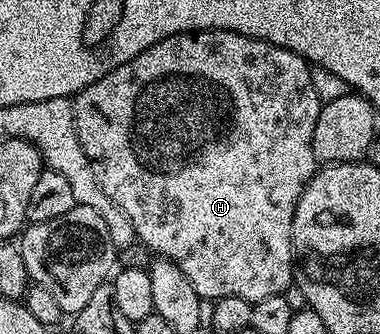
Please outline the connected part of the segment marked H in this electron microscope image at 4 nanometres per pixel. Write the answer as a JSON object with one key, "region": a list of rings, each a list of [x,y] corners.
{"region":[[[199,30],[196,32],[179,32],[176,36],[170,36],[167,40],[161,40],[159,44],[153,44],[151,48],[145,48],[136,58],[132,58],[127,64],[122,64],[114,68],[104,78],[89,84],[83,88],[77,96],[73,97],[74,102],[74,129],[80,138],[80,146],[84,146],[84,154],[88,154],[88,162],[92,162],[92,170],[96,174],[96,182],[104,186],[104,194],[128,214],[128,222],[132,222],[137,243],[143,249],[149,250],[155,257],[170,260],[176,266],[180,266],[180,271],[184,273],[184,278],[192,282],[192,290],[201,296],[203,300],[216,301],[220,298],[244,298],[249,304],[255,304],[260,298],[272,298],[280,296],[285,292],[286,287],[294,283],[294,251],[292,250],[292,218],[296,214],[296,202],[300,202],[300,194],[308,186],[316,171],[316,161],[312,150],[312,134],[316,130],[316,118],[322,109],[323,100],[316,94],[316,86],[312,86],[311,65],[307,64],[306,59],[297,56],[292,50],[281,48],[275,44],[270,44],[267,40],[255,40],[253,36],[241,36],[239,32],[223,32],[221,30]]]}

